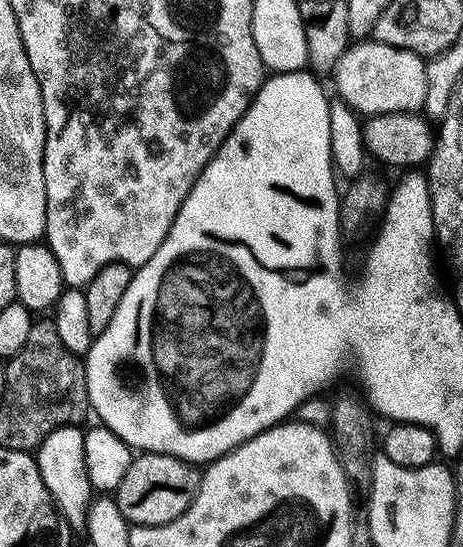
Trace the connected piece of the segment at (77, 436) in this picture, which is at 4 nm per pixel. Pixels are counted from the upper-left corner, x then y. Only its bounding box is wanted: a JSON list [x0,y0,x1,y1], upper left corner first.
[34,426,94,529]

